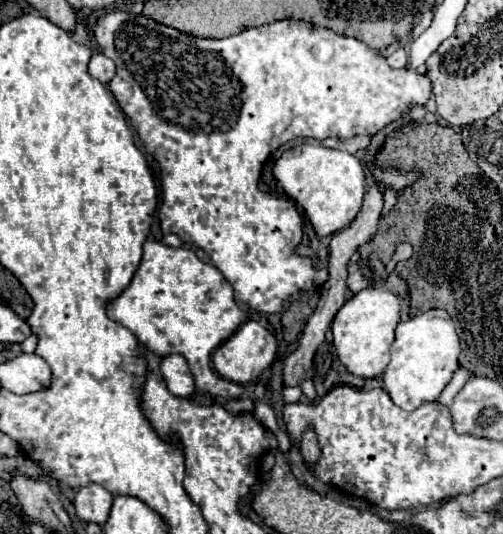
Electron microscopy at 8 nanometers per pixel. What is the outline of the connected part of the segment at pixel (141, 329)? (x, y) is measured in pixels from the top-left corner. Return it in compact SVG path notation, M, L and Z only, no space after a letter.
M146 241L142 261L130 285L106 305L110 319L128 327L138 343L158 355L182 355L194 375L196 389L216 399L236 399L242 385L226 381L212 367L212 351L222 345L244 323L244 313L234 303L232 285L208 263L202 263L192 249L168 247L160 241Z

